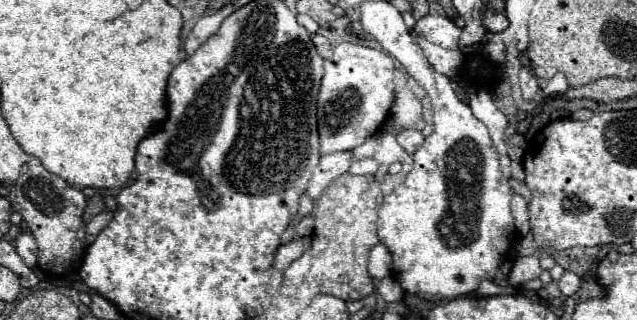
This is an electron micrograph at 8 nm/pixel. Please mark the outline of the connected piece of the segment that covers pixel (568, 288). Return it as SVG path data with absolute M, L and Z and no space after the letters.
M566 271L564 277L558 281L560 291L562 291L566 297L574 295L574 293L580 289L580 283L582 283L582 279L580 279L576 273L572 273L572 271Z

